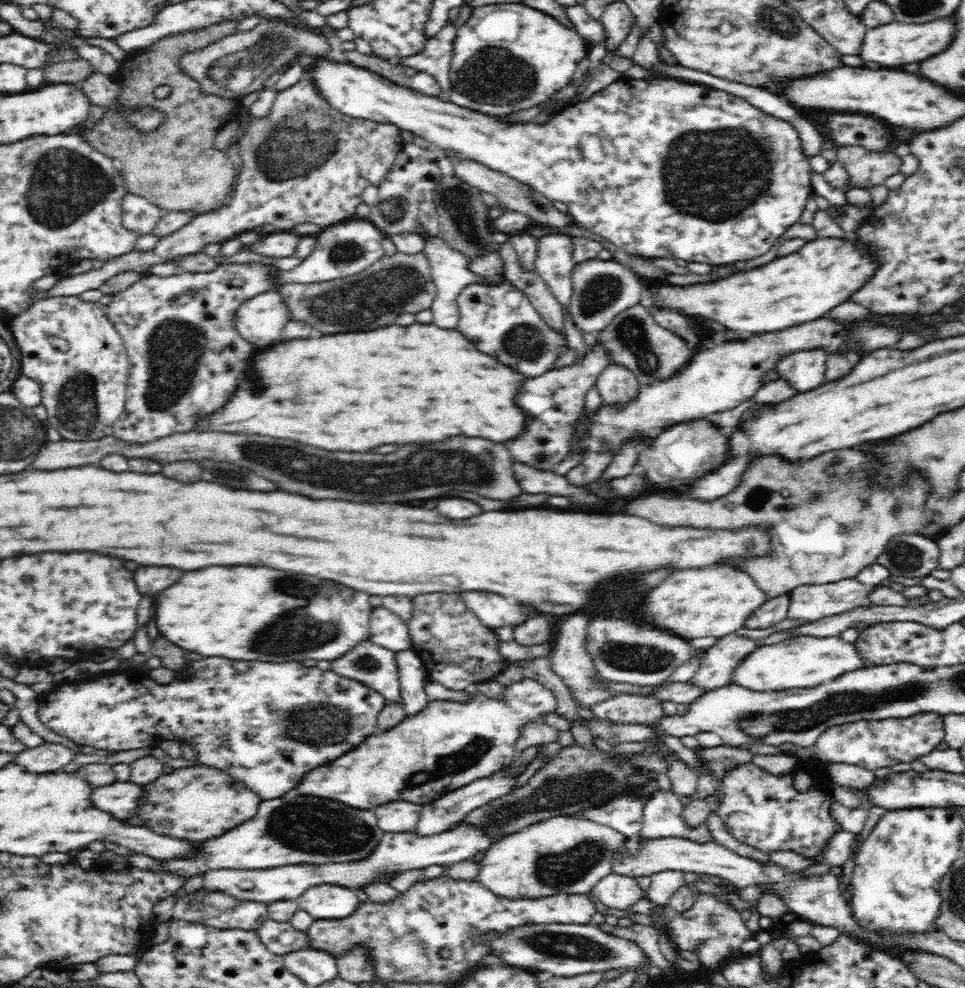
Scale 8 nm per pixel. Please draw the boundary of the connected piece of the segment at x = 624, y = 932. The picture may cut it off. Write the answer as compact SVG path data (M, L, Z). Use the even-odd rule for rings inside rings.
M607 922L599 924L602 930L614 934L620 938L632 940L636 942L642 951L652 960L655 966L667 969L670 964L661 952L658 941L660 934L657 929L632 924L630 927L621 927L618 925L610 925Z

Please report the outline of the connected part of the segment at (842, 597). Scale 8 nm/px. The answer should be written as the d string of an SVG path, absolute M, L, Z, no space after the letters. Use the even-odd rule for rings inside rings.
M855 578L840 579L828 584L798 586L788 593L788 620L815 622L826 617L865 607L870 588Z

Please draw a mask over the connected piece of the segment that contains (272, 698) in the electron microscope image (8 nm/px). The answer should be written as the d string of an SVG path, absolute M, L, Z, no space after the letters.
M204 658L202 662L194 664L194 672L196 672L196 680L190 680L190 666L188 666L188 672L184 670L182 674L178 674L178 680L175 679L169 685L161 685L160 682L153 681L149 677L149 673L143 672L141 668L125 668L124 670L116 668L114 672L100 673L97 677L88 678L87 681L83 682L64 681L52 691L48 691L39 697L37 713L42 724L52 730L52 733L69 738L76 745L86 744L86 746L94 746L94 748L111 750L114 753L122 752L122 750L146 748L146 746L158 746L162 740L166 739L172 739L176 742L178 739L184 739L184 741L194 745L196 758L202 764L214 768L218 767L218 769L227 772L232 778L243 782L244 786L253 790L261 799L266 800L266 798L282 796L284 792L296 788L300 784L300 780L306 776L306 772L336 760L338 756L346 754L350 748L358 746L358 742L362 742L368 735L375 733L377 731L377 714L387 702L381 694L359 682L342 678L330 670L324 671L317 667L304 667L296 662L270 664L270 662L232 662L232 660L226 660L226 658Z

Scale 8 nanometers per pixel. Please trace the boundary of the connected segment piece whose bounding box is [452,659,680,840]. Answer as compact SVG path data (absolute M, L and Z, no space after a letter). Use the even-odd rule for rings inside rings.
M550 659L526 662L524 666L520 666L524 670L525 676L543 683L555 695L557 707L554 713L572 725L568 733L572 735L573 744L562 747L555 757L544 763L523 785L518 785L509 790L508 794L493 798L490 802L474 808L466 816L463 816L461 821L454 824L452 828L461 825L471 826L477 828L482 834L487 834L488 838L497 840L509 834L520 832L524 828L542 822L547 818L572 815L580 812L580 810L606 806L608 802L612 802L612 798L618 798L620 794L626 794L630 778L640 776L640 774L641 776L645 774L647 779L635 785L632 783L630 787L631 792L641 802L645 804L656 792L661 790L658 772L634 765L632 758L639 754L660 754L667 766L670 767L672 762L680 759L672 749L666 746L654 747L653 749L648 748L641 752L628 752L623 755L622 752L618 753L618 751L612 751L612 749L609 753L602 751L595 745L593 732L589 730L589 726L585 726L583 718L586 718L586 716L580 714L570 689L559 676L550 671Z

